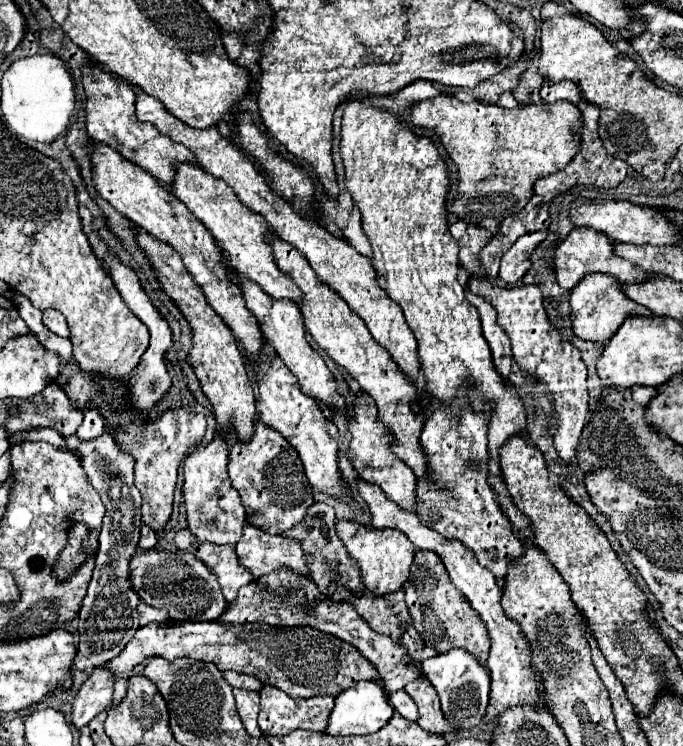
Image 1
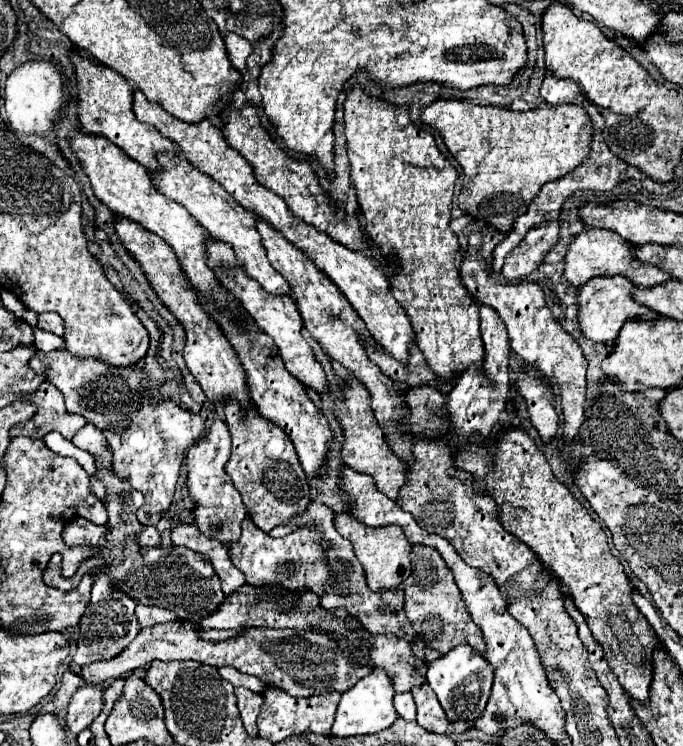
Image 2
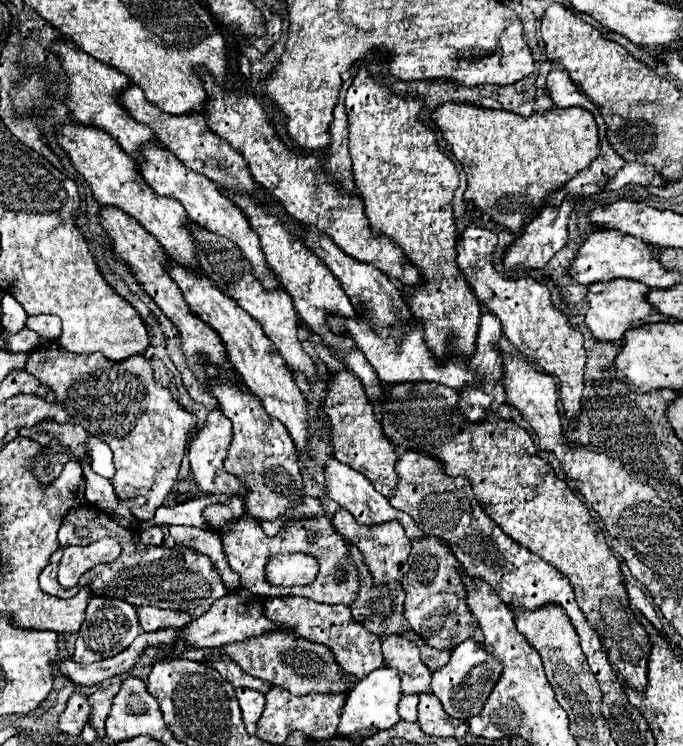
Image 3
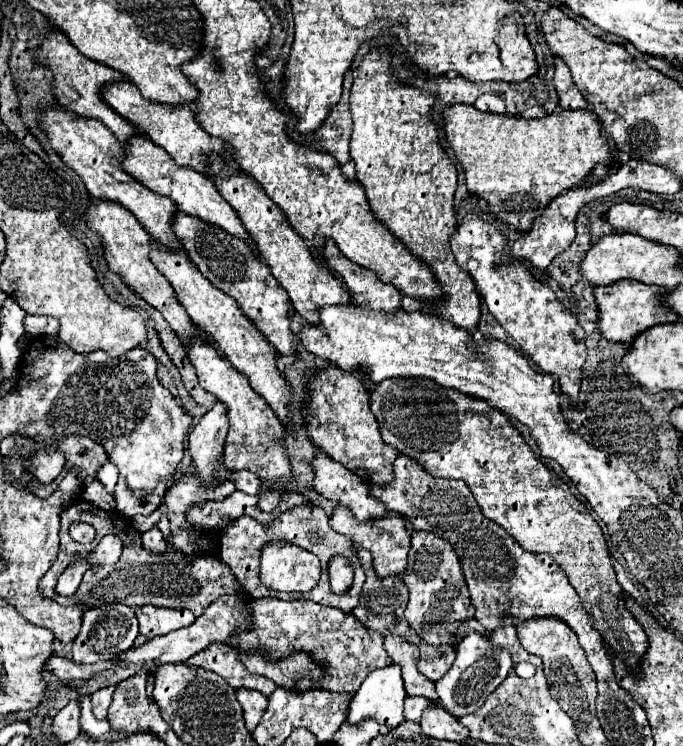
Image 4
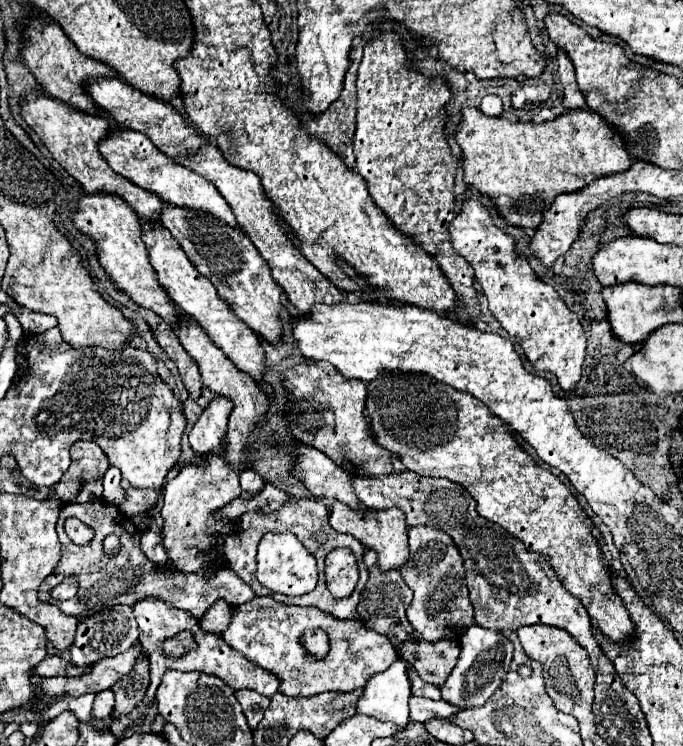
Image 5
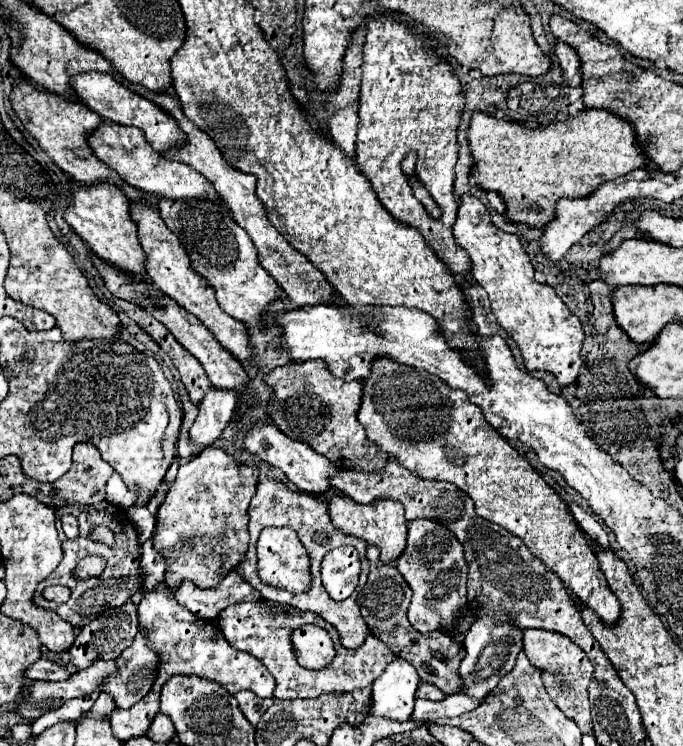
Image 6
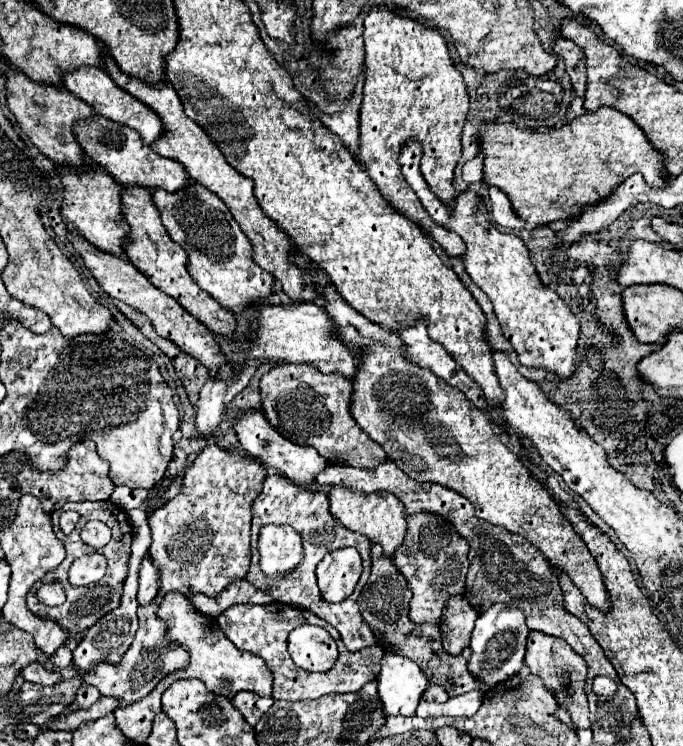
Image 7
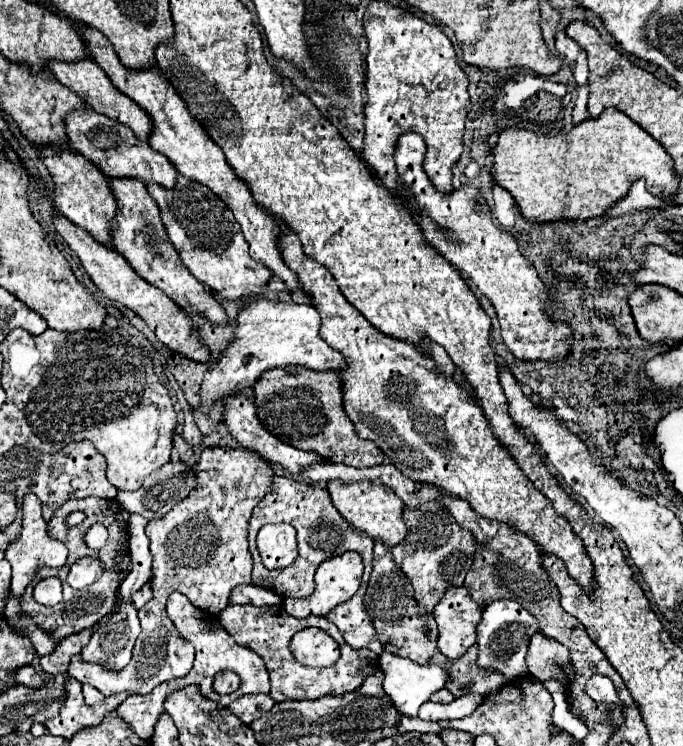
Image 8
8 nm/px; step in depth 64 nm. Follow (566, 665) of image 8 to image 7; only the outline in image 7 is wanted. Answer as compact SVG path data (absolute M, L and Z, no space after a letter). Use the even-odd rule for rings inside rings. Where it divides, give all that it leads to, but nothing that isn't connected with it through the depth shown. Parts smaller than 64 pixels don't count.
M532 630L528 634L524 660L526 660L528 668L532 670L532 674L540 676L544 686L554 694L558 706L562 706L570 714L572 722L578 728L588 728L590 718L588 718L588 700L586 700L586 692L584 692L584 684L588 680L588 664L586 664L584 656L574 652L566 640Z

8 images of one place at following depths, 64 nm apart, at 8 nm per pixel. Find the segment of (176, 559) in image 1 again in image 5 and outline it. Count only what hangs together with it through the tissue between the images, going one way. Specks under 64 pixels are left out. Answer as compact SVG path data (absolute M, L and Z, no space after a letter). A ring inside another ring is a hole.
M86 502L86 508L82 504L66 504L64 510L60 512L56 528L58 528L58 536L62 542L60 570L54 570L50 576L44 578L44 582L40 584L38 596L40 596L40 600L54 602L54 598L50 596L50 590L58 582L62 582L66 576L76 574L78 582L80 582L78 594L70 600L64 600L60 606L62 612L72 614L76 618L96 614L98 610L116 606L116 604L134 606L136 602L146 600L146 598L162 600L174 608L188 610L188 612L192 612L192 616L200 618L206 612L206 608L212 606L218 598L228 600L232 606L250 602L254 598L252 588L248 588L248 584L244 584L236 576L236 572L232 572L232 568L228 568L228 566L208 566L210 568L210 574L208 574L208 570L204 570L204 566L198 572L180 572L180 570L172 568L170 564L166 564L166 566L154 564L140 550L140 530L134 526L134 522L130 522L130 518L126 514L122 514L122 510L118 506L112 506L108 502L106 502L106 506L102 502ZM72 516L94 528L94 538L86 546L76 546L64 532L64 520L72 518ZM110 532L114 532L120 538L120 552L112 560L108 560L102 552L102 540Z

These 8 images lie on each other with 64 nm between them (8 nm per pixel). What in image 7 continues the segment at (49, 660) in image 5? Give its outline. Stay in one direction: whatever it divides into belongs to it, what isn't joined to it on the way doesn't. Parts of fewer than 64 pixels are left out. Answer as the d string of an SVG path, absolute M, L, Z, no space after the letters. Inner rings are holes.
M32 662L28 664L28 668L24 668L24 672L20 672L20 676L28 682L34 682L34 684L58 684L62 680L62 674L58 670L50 670L46 668L44 664L40 662Z

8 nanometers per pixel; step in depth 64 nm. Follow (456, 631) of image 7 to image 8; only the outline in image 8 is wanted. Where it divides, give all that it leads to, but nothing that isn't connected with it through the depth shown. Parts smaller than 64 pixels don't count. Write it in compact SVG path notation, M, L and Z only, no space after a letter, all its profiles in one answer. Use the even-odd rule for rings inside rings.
M462 586L450 588L434 608L434 618L440 632L440 652L452 660L460 658L474 644L476 624L480 622L480 616L482 608L470 600L468 592Z

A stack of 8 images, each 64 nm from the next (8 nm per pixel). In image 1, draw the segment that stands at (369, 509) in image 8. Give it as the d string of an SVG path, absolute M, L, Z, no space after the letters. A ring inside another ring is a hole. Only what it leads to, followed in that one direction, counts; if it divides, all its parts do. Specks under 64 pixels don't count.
M340 520L336 524L336 532L338 538L344 542L344 546L348 548L348 554L358 562L362 582L370 592L374 592L376 596L386 596L390 592L398 592L404 586L404 582L410 576L416 546L402 532L392 532L390 528L374 530L348 520Z

